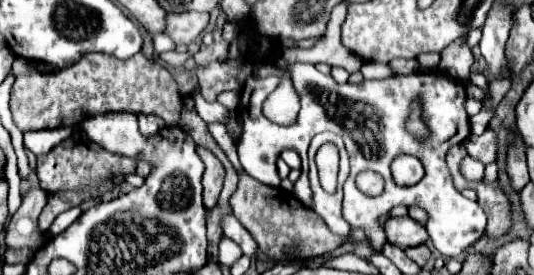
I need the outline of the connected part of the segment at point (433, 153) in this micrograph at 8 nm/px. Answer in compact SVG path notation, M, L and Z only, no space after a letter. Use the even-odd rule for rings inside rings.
M289 63L281 67L281 71L291 75L295 91L301 99L301 109L293 125L277 125L263 115L263 101L271 91L275 91L281 83L281 77L269 75L267 79L253 79L253 91L249 95L249 103L243 103L239 111L243 121L243 135L237 145L239 161L247 175L253 179L279 187L279 175L275 171L275 159L287 147L293 147L303 159L301 177L295 183L293 195L305 203L312 205L312 191L309 189L309 161L308 149L311 139L317 133L331 131L345 139L345 147L351 157L351 173L345 181L345 199L343 199L343 217L351 227L363 227L369 235L369 243L381 253L383 247L383 231L379 227L379 217L391 211L397 205L405 207L421 207L429 219L425 229L443 257L459 257L467 253L467 249L481 239L485 233L487 215L484 209L467 197L463 197L451 179L451 171L445 161L445 153L451 147L451 139L459 133L459 143L463 143L471 129L469 129L469 115L465 111L467 95L465 87L445 73L413 73L413 75L395 75L381 81L361 81L359 85L339 85L331 75L323 75L315 69L313 63ZM413 97L421 97L423 101L423 119L431 127L431 137L423 143L409 137L405 129L405 119L409 115L409 105ZM249 105L249 107L247 107ZM401 155L415 155L421 159L425 167L425 177L413 187L401 187L393 181L391 175L391 161ZM361 171L377 171L385 179L385 191L379 197L369 197L361 193L355 185L355 177Z

